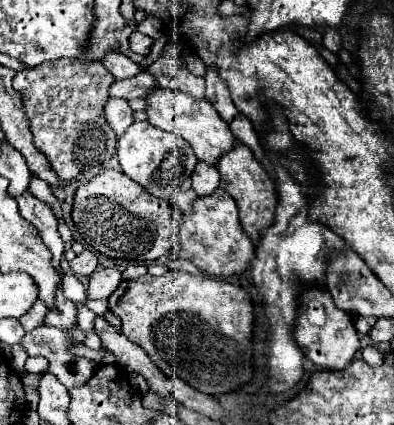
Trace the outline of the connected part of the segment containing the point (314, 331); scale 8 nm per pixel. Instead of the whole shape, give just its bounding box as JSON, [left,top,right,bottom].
[293,286,359,370]

